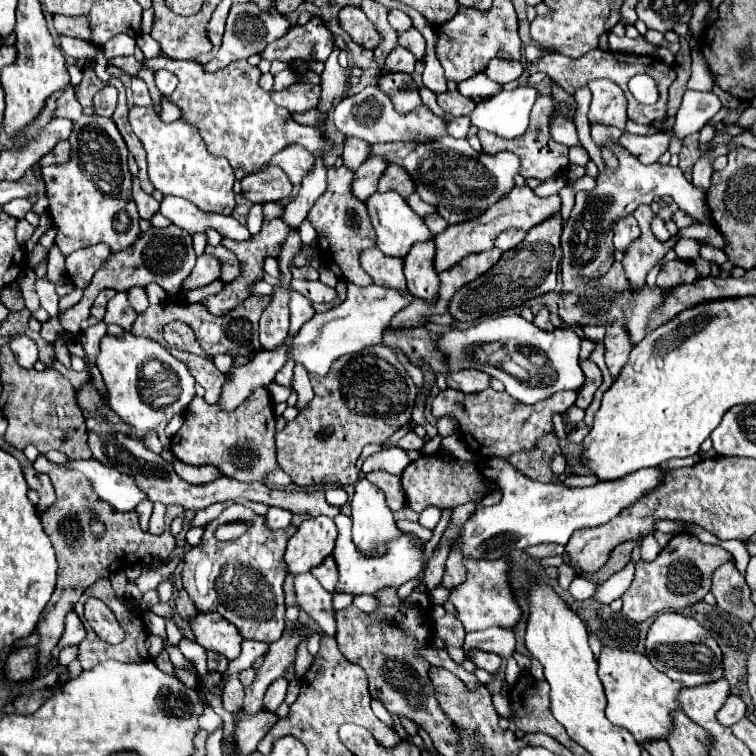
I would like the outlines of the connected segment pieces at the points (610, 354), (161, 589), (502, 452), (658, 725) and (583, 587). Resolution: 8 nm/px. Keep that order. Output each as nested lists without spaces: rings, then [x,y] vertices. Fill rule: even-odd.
[[[609,325],[603,343],[605,343],[605,363],[611,377],[615,379],[625,361],[629,359],[633,345],[629,345],[629,337],[625,337],[625,329],[621,329],[621,325]]]
[[[163,579],[157,585],[157,595],[159,595],[161,601],[171,601],[173,599],[173,593],[175,593],[175,587],[173,587],[173,581],[171,579]]]
[[[447,387],[445,391],[439,391],[439,395],[431,401],[431,415],[435,419],[455,419],[459,435],[467,441],[469,449],[475,451],[475,455],[507,459],[517,451],[533,451],[537,441],[553,431],[553,415],[569,409],[575,399],[575,391],[559,391],[539,403],[525,405],[517,403],[511,395],[493,389],[485,389],[481,393],[463,393]]]
[[[601,647],[597,663],[599,663],[599,679],[603,683],[607,697],[607,709],[605,709],[607,719],[613,725],[627,729],[637,739],[637,743],[665,737],[667,731],[671,729],[671,713],[681,707],[677,701],[681,683],[669,681],[665,673],[659,673],[649,663],[649,659],[639,653]]]
[[[575,577],[573,583],[571,583],[571,587],[569,587],[569,593],[571,593],[575,599],[581,601],[581,599],[593,597],[595,587],[597,587],[597,585],[593,585],[591,581],[587,581],[587,579],[583,579],[583,577]]]

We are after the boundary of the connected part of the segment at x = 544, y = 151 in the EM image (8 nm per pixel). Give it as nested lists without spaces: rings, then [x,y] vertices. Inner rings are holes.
[[[541,95],[541,97],[535,101],[535,105],[533,105],[529,129],[527,129],[523,135],[519,135],[519,137],[515,137],[514,139],[503,139],[494,133],[479,129],[477,137],[479,137],[479,141],[481,141],[482,150],[487,151],[487,153],[513,151],[513,153],[519,157],[519,161],[521,161],[521,175],[523,175],[525,179],[535,177],[535,179],[539,179],[539,181],[545,181],[545,179],[549,179],[549,177],[553,177],[553,175],[563,173],[563,171],[567,169],[567,165],[569,165],[567,147],[555,143],[555,141],[551,139],[551,135],[549,135],[549,115],[551,115],[551,109],[553,109],[551,99],[545,97],[545,95]]]

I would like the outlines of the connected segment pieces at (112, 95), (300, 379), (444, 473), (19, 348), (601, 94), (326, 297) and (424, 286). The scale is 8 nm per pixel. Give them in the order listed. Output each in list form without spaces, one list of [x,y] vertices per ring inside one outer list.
[[[103,87],[95,93],[93,97],[93,113],[95,115],[103,115],[103,117],[111,117],[113,109],[117,105],[117,91],[113,87]]]
[[[301,365],[295,367],[295,375],[293,375],[293,391],[297,393],[297,409],[303,411],[311,399],[313,399],[313,389],[311,389],[311,383],[309,383],[309,377],[305,373],[305,369],[301,369]]]
[[[439,453],[421,455],[417,461],[411,461],[401,475],[401,485],[405,491],[407,507],[411,507],[417,513],[421,513],[429,505],[447,509],[447,507],[469,503],[469,501],[479,503],[489,489],[489,481],[485,481],[485,477],[481,475],[481,471],[473,461],[461,461],[461,459],[453,459]]]
[[[15,333],[15,335],[11,335],[7,347],[13,351],[13,355],[21,367],[33,369],[33,365],[37,361],[37,345],[33,339],[29,339],[23,333],[19,333],[19,335]]]
[[[591,81],[589,89],[593,93],[589,107],[589,121],[597,121],[601,125],[611,125],[617,129],[625,129],[627,123],[627,99],[621,87],[611,81]]]
[[[299,279],[299,287],[293,287],[293,289],[313,303],[331,303],[339,297],[337,289],[327,287],[321,281],[301,281]]]
[[[433,241],[413,243],[409,253],[403,257],[407,289],[415,297],[425,299],[429,303],[437,299],[437,289],[439,289],[439,277],[433,269],[433,257],[435,257]]]

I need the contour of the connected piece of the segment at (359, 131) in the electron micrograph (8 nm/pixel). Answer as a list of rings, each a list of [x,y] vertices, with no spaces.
[[[365,87],[361,93],[353,93],[339,101],[333,111],[335,127],[345,137],[357,137],[367,143],[391,143],[391,141],[411,141],[429,143],[447,135],[447,119],[435,115],[427,105],[419,105],[409,113],[397,113],[389,97],[379,87]]]

